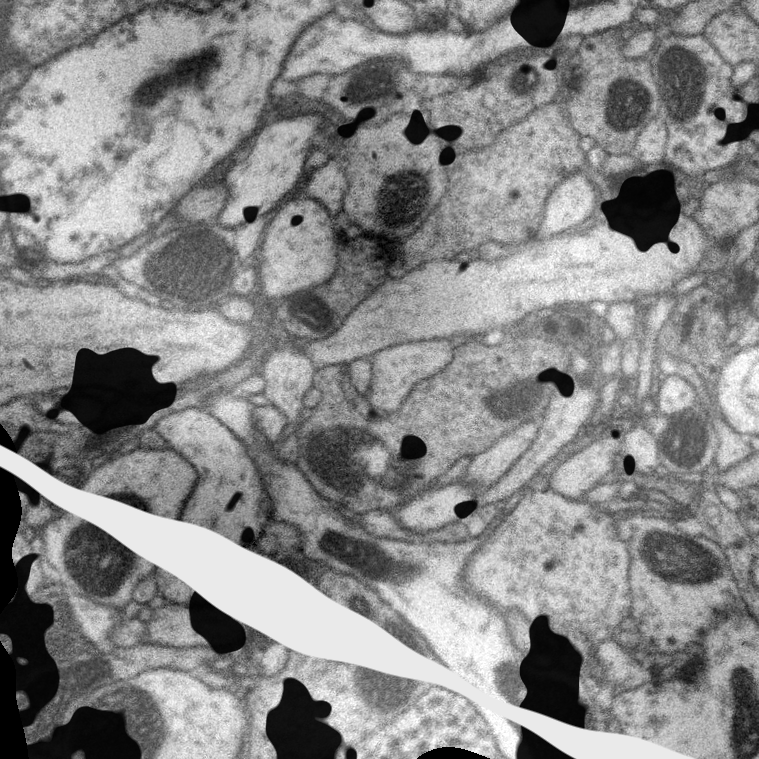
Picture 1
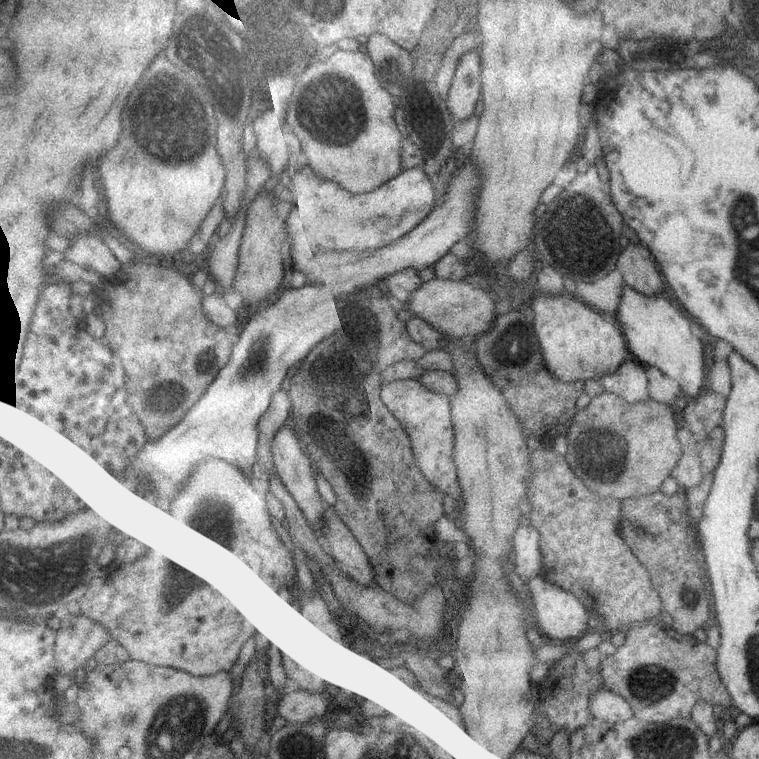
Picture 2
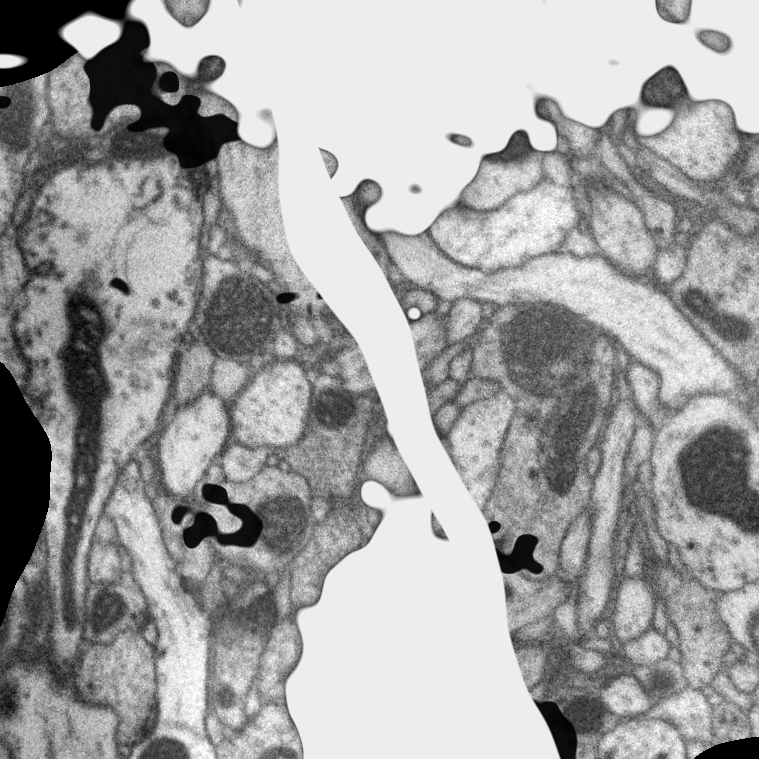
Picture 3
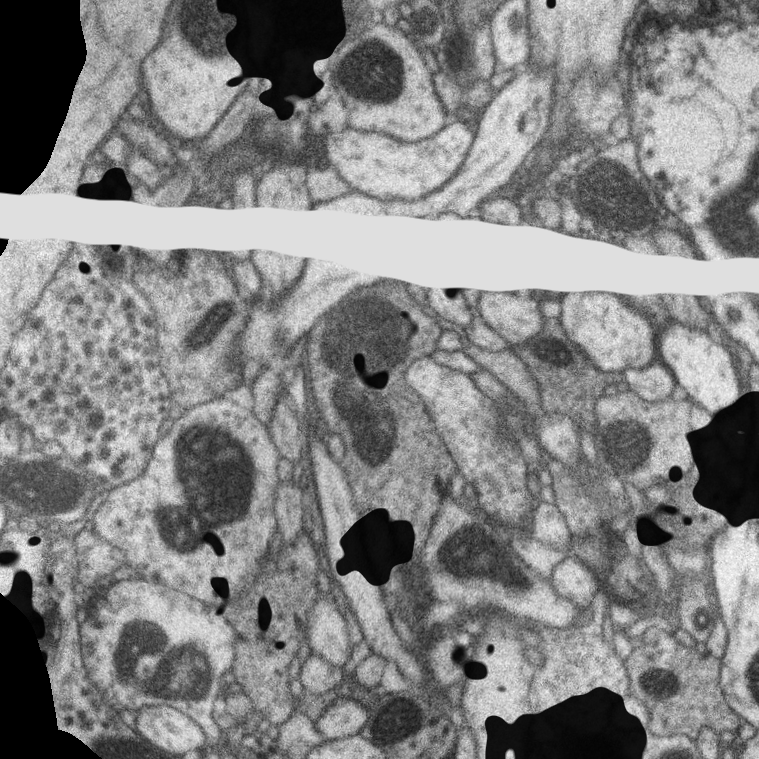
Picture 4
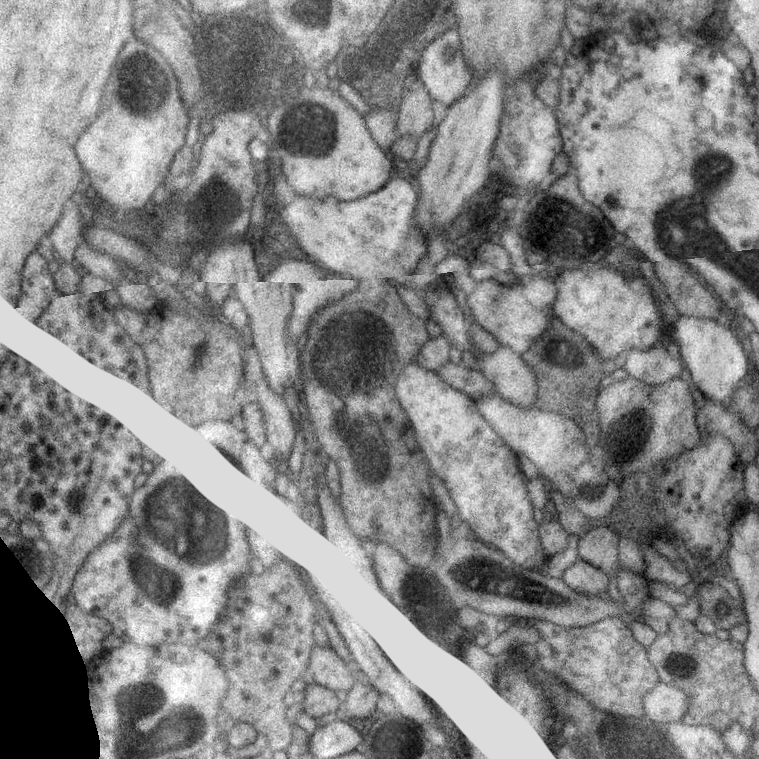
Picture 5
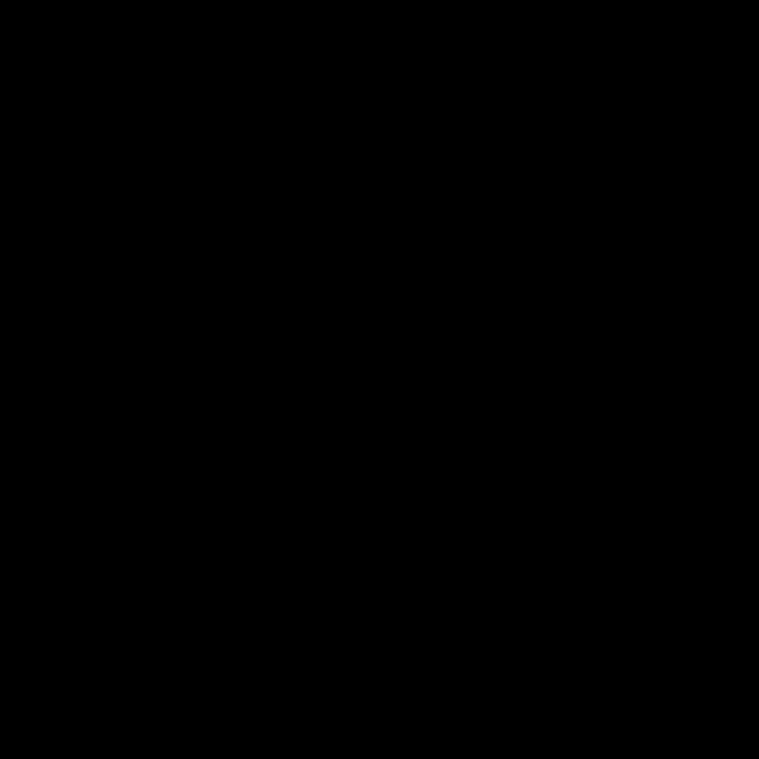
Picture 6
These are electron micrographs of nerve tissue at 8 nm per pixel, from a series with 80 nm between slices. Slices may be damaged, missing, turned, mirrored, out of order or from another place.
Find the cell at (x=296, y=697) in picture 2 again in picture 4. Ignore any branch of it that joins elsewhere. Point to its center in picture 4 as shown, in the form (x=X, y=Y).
(x=316, y=677)

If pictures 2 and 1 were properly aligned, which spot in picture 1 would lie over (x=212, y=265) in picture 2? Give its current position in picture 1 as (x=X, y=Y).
(x=238, y=666)

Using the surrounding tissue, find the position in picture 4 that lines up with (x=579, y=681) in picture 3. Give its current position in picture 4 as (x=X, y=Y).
(x=389, y=683)

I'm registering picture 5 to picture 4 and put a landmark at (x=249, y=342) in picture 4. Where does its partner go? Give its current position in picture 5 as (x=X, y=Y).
(x=239, y=367)

